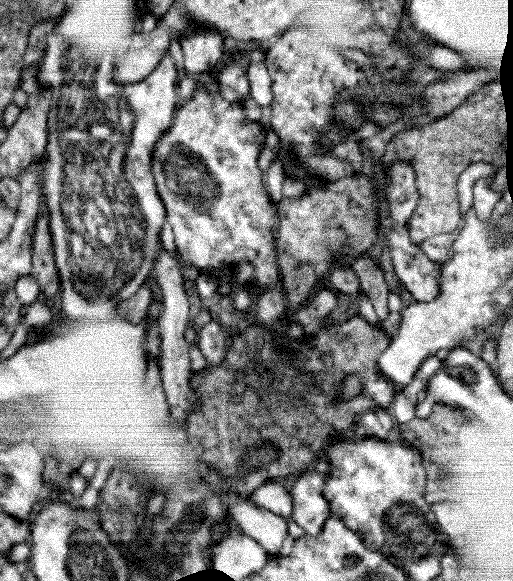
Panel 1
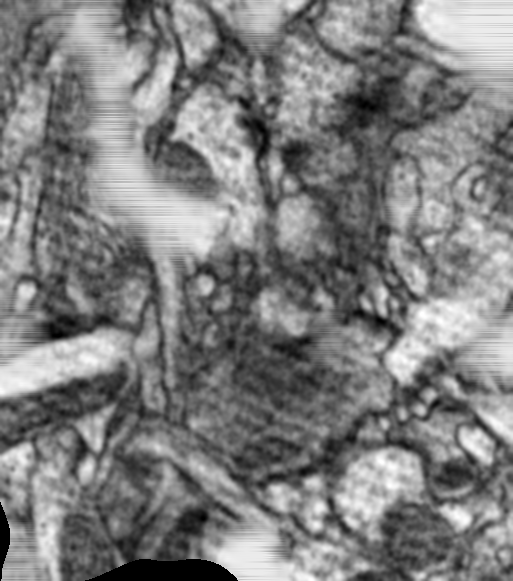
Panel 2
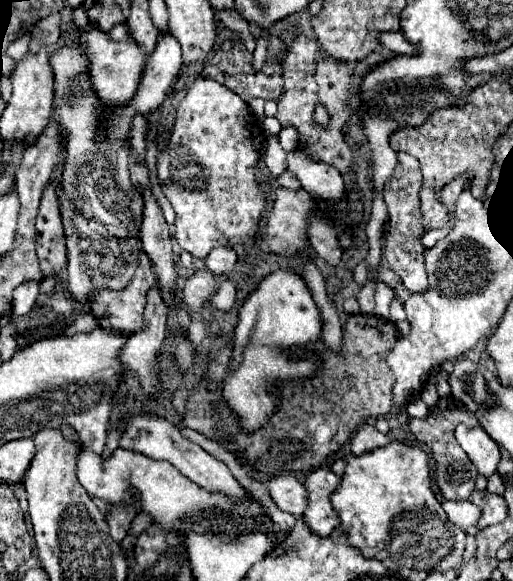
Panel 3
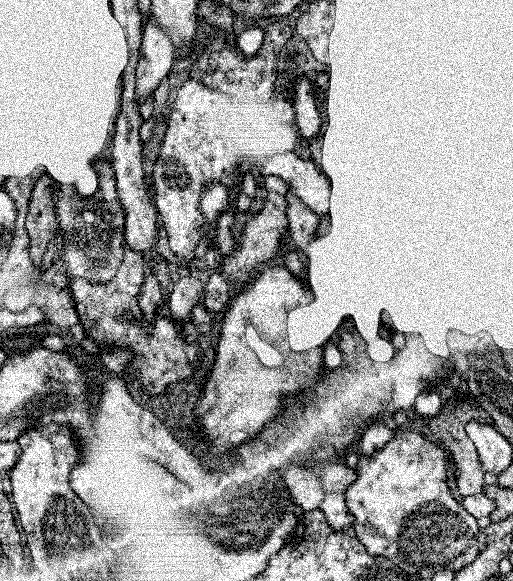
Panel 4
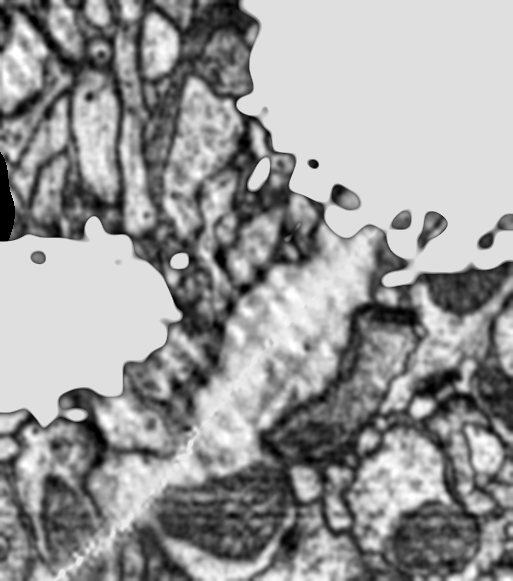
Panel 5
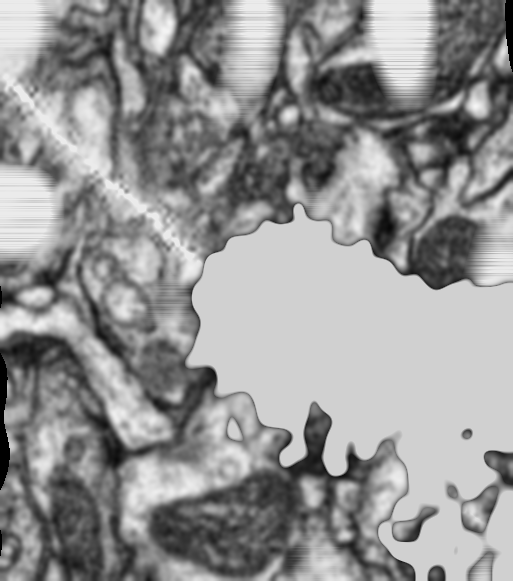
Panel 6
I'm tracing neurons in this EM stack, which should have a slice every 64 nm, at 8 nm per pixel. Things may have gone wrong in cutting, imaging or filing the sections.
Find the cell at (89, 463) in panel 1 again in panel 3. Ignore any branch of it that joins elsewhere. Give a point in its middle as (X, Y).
(224, 540)

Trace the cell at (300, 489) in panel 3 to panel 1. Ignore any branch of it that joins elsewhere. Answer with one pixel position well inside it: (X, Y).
(271, 496)

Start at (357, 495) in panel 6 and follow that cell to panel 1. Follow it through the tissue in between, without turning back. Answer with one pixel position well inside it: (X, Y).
(311, 512)

